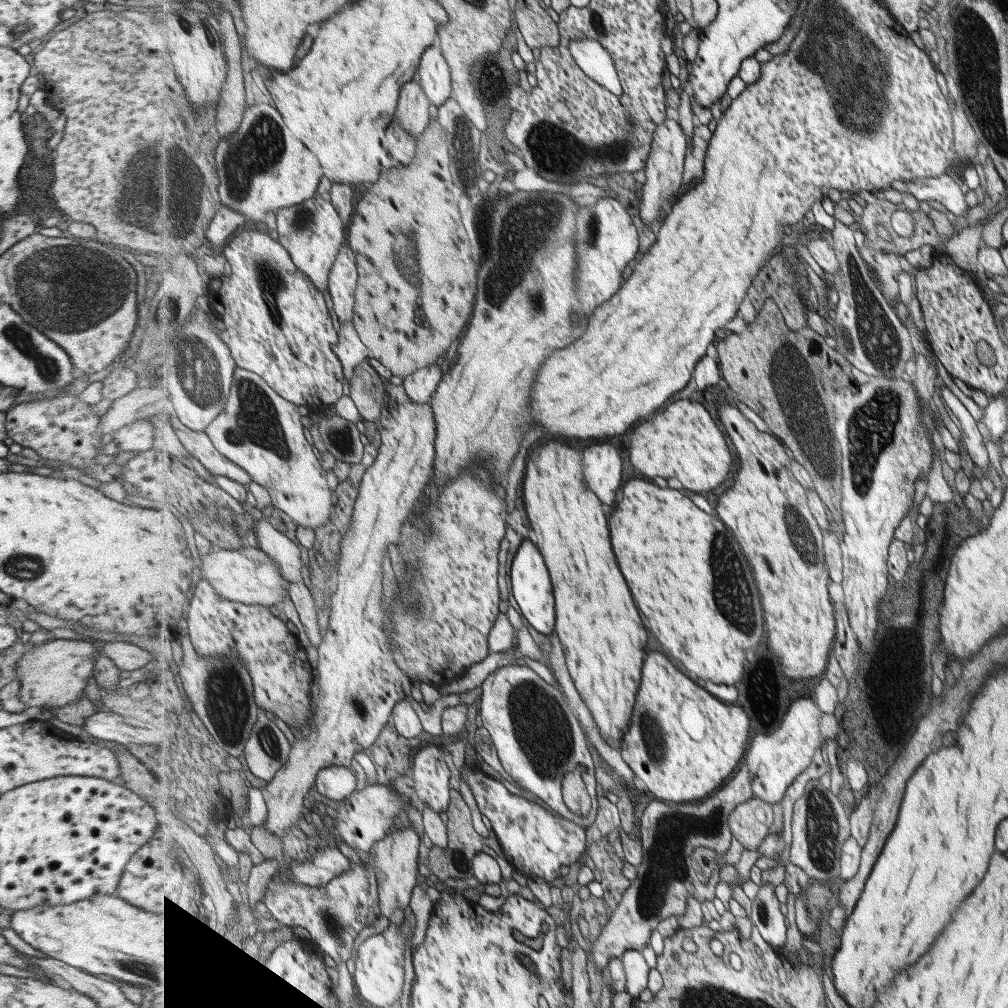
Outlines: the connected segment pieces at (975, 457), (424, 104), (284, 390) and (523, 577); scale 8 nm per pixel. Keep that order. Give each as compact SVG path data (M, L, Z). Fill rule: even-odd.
M941 385L939 389L945 406L949 408L953 416L957 418L957 422L959 422L961 438L964 440L968 458L972 460L976 468L981 470L981 475L987 476L990 464L987 460L987 451L983 446L984 439L981 438L981 434L975 427L975 420L947 387Z
M409 82L403 86L395 120L405 127L407 134L418 137L432 121L431 105L423 86L419 82Z
M246 222L245 227L231 237L220 253L228 260L231 268L230 275L220 277L221 287L217 294L225 308L220 318L225 331L220 333L231 349L237 367L256 372L275 392L293 404L322 409L327 404L339 402L339 398L348 394L348 385L342 362L334 352L340 341L333 324L334 314L329 314L331 305L325 302L322 291L294 263L287 248L278 240L273 240L269 233L257 231L257 222Z
M525 538L513 558L511 564L512 594L515 596L522 616L528 623L543 635L550 636L555 633L557 614L555 614L556 598L554 584L551 580L550 570L539 548Z

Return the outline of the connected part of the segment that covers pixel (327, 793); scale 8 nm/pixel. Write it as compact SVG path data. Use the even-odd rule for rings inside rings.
M333 765L320 771L316 786L323 798L343 801L357 790L357 778L353 767Z

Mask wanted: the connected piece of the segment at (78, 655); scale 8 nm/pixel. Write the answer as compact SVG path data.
M52 639L29 648L13 665L20 678L19 700L29 708L50 708L52 716L57 716L59 708L75 703L84 696L87 678L92 676L94 654L97 653L98 649L91 643L76 639Z

